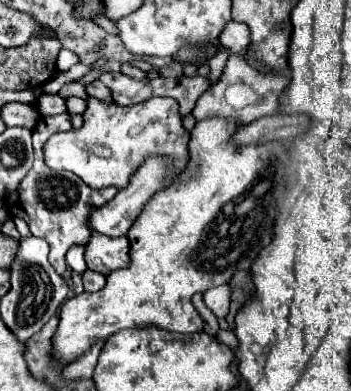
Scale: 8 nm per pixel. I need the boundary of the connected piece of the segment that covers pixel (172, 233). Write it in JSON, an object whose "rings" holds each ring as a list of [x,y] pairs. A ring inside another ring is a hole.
{"rings":[[[207,118],[207,120],[201,120],[195,124],[195,128],[191,130],[189,134],[189,164],[187,164],[187,170],[183,172],[183,176],[179,178],[177,184],[157,192],[149,202],[147,206],[143,206],[143,212],[139,214],[139,218],[135,220],[135,224],[129,228],[127,232],[127,238],[129,238],[129,244],[131,244],[131,250],[129,250],[129,266],[121,268],[121,270],[115,270],[107,276],[107,286],[99,292],[93,292],[93,294],[77,294],[73,296],[71,300],[67,300],[63,306],[61,306],[61,312],[59,312],[59,328],[55,332],[55,338],[53,338],[53,356],[59,360],[59,362],[65,362],[65,364],[71,364],[75,362],[77,358],[81,358],[95,342],[103,342],[107,340],[111,334],[123,330],[123,328],[149,328],[149,326],[157,326],[161,330],[171,330],[171,332],[181,332],[181,334],[193,334],[193,332],[199,332],[203,328],[203,320],[199,316],[199,312],[193,308],[193,302],[191,302],[191,296],[195,292],[205,292],[209,288],[215,288],[215,286],[221,286],[221,284],[227,284],[229,278],[239,272],[239,270],[249,270],[253,260],[257,258],[257,254],[273,240],[273,226],[275,226],[275,214],[279,216],[279,206],[281,206],[281,200],[283,196],[287,194],[287,188],[289,188],[289,182],[291,182],[291,170],[293,164],[291,164],[291,152],[289,152],[289,146],[287,142],[283,140],[271,140],[271,142],[265,142],[265,144],[243,144],[243,146],[235,146],[231,136],[241,128],[243,124],[235,122],[235,120],[227,120],[227,118]]]}

